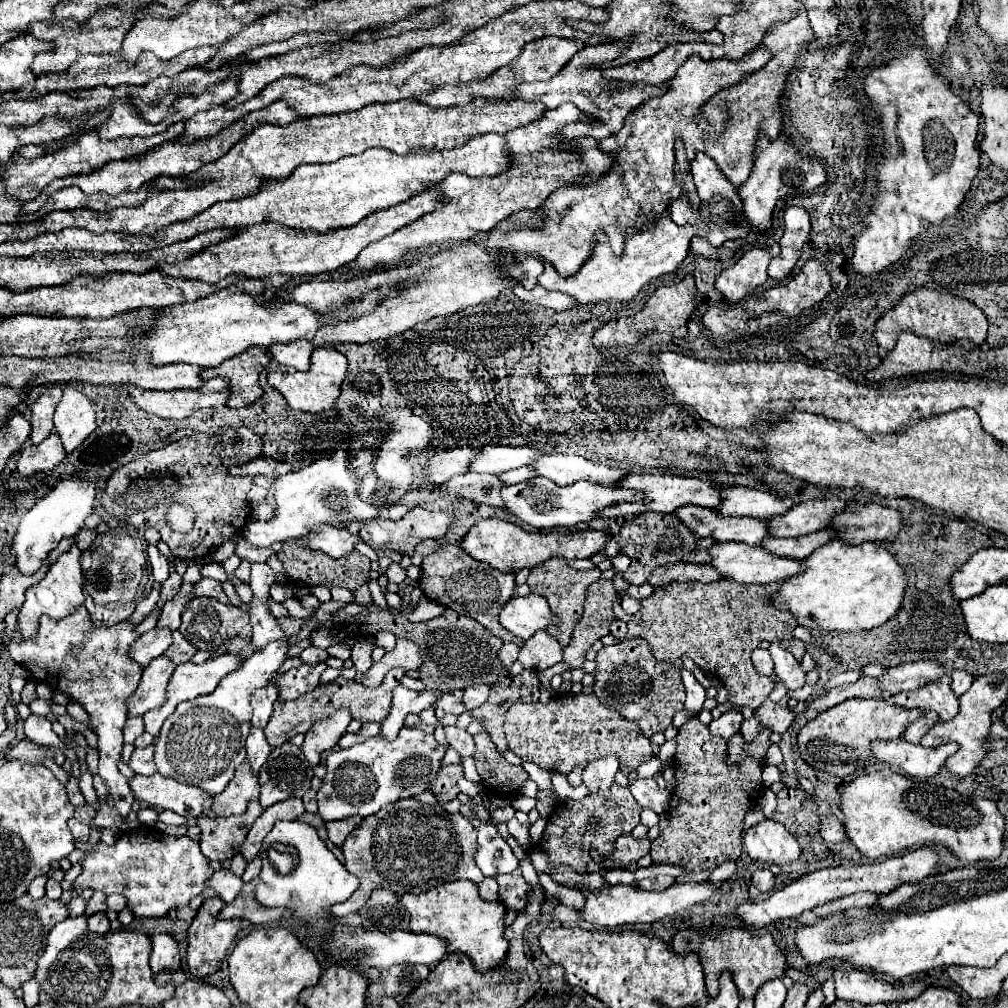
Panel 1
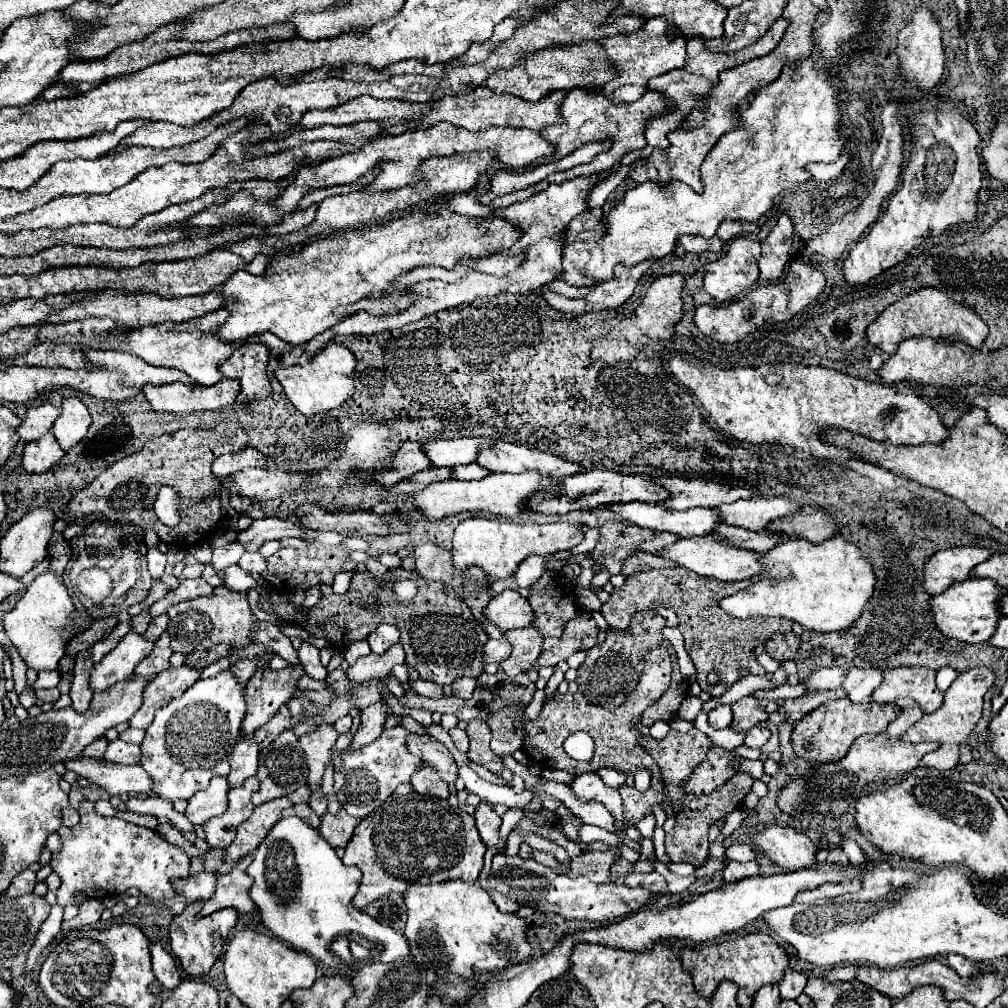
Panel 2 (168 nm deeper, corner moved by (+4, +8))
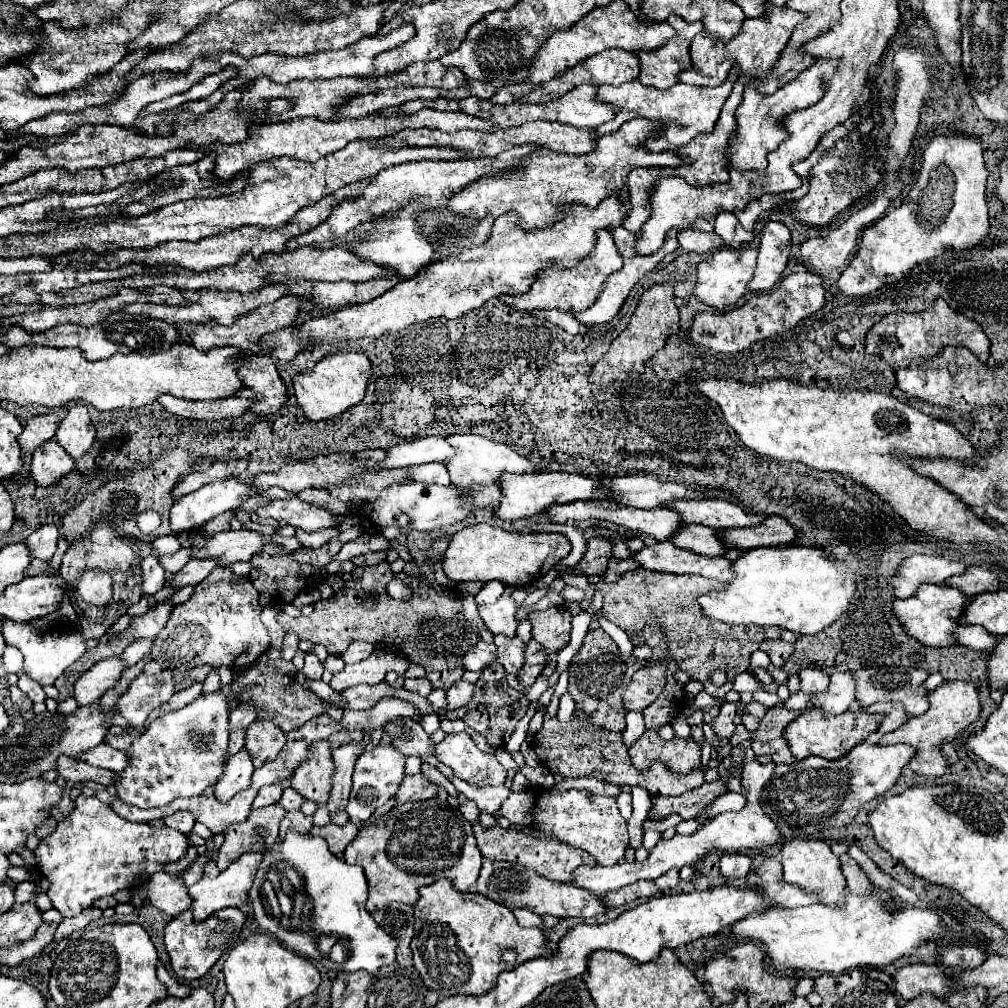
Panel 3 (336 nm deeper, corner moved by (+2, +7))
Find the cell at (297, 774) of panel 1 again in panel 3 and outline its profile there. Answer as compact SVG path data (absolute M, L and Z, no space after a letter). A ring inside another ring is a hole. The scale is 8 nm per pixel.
M270 785L270 787L262 787L252 803L252 807L266 807L266 805L274 805L278 803L278 799L282 797L282 785Z

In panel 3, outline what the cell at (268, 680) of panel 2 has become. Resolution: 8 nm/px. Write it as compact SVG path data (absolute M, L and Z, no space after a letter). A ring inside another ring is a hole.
M242 703L230 713L230 743L228 743L226 757L238 753L244 747L244 733L252 721L256 721L256 713L252 705Z

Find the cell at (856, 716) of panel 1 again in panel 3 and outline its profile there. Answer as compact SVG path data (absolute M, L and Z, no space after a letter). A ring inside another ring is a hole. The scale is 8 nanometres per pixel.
M810 709L808 713L798 715L786 729L784 729L784 739L796 759L804 759L808 755L818 755L824 759L840 759L846 755L852 747L862 743L870 733L878 729L882 721L882 715L870 715L866 711L846 711L842 715L830 715L830 713L820 713L820 709Z

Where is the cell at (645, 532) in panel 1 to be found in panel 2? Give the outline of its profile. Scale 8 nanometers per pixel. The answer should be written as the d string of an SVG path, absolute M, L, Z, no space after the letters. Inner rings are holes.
M622 520L606 522L600 528L600 542L590 552L590 556L596 558L602 564L602 568L606 568L610 574L620 574L624 560L638 552L640 542L652 540L656 538L656 534L658 532L642 530Z

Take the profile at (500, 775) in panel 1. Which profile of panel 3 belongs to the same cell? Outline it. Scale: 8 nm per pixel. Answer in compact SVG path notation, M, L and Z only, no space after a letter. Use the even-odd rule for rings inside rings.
M476 707L476 709L468 711L468 713L462 717L462 721L464 721L468 727L472 727L474 731L478 731L480 735L486 735L486 731L488 731L488 727L490 727L488 713L486 713L486 709L482 709L482 707Z

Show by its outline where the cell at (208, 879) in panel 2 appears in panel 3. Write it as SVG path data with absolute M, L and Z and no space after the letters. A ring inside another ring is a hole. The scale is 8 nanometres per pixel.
M164 871L154 873L154 877L146 883L146 901L170 917L176 917L192 905L182 877Z

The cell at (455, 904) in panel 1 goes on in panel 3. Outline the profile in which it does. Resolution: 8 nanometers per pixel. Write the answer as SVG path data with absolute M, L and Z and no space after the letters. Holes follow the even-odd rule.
M446 879L420 889L420 899L414 905L414 919L414 969L420 973L424 985L436 991L440 997L482 995L494 987L494 981L502 971L510 971L530 959L552 955L552 951L546 947L546 937L538 927L520 927L508 907L502 907L500 903L494 903L478 893L460 893Z

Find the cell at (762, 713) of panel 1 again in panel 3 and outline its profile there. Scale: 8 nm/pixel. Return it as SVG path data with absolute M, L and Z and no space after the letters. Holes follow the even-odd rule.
M724 703L720 707L720 715L712 721L712 731L720 739L728 739L734 733L734 715L736 715L738 705L736 703Z

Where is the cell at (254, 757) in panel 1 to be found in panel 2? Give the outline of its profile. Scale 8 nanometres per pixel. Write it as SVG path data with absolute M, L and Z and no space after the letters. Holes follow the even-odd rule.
M244 736L232 750L232 758L230 758L230 766L232 772L228 774L228 782L230 786L240 786L246 778L256 774L256 766L258 766L258 744L254 740L254 736Z

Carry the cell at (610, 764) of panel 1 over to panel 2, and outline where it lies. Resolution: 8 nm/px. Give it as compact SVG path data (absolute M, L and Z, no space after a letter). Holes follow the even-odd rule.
M584 772L584 774L576 776L576 780L570 784L570 788L572 788L572 790L576 792L576 796L580 796L582 800L602 802L602 804L612 812L612 816L616 818L616 822L614 822L616 830L624 830L620 794L618 794L618 790L606 786L606 784L602 782L602 778L598 776L598 772Z

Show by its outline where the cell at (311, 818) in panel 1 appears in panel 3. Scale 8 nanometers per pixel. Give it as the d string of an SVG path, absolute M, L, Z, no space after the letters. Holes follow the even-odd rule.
M290 811L282 821L282 831L288 829L294 829L296 833L308 833L312 829L312 817L306 817L300 811Z

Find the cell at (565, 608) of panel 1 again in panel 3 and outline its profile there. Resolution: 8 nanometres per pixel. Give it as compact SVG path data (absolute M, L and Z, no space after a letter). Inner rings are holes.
M566 607L532 611L528 619L532 623L532 639L536 639L548 655L558 653L568 645L572 615Z

